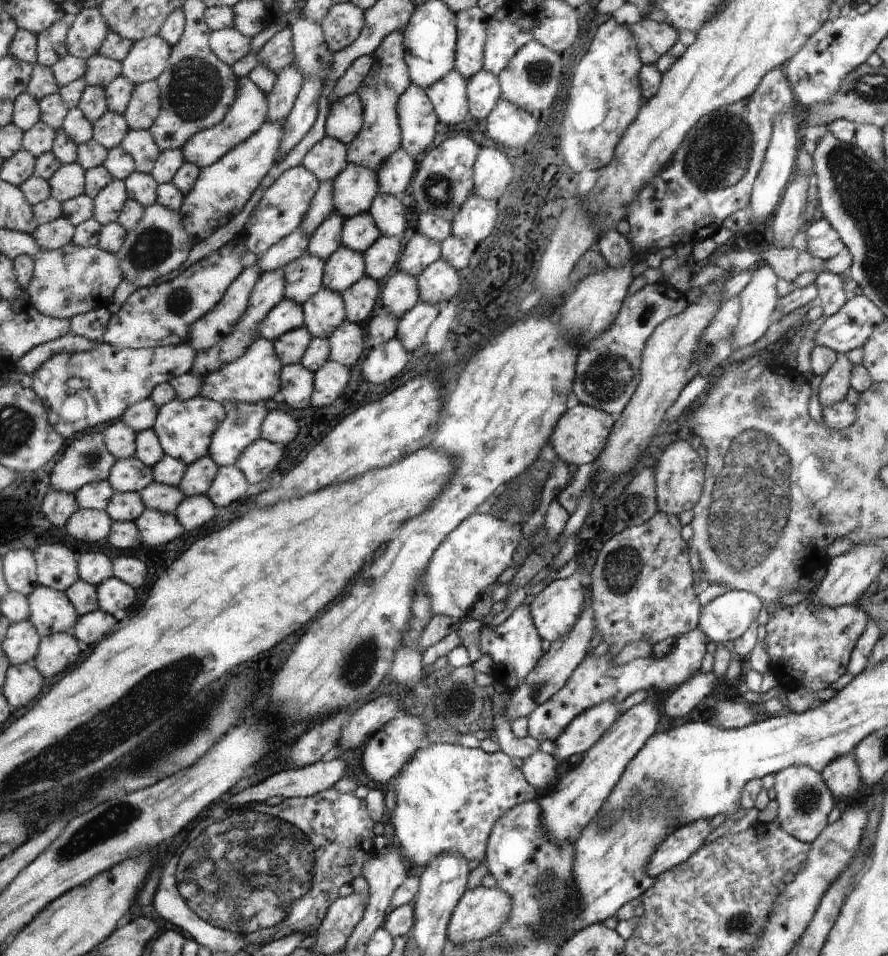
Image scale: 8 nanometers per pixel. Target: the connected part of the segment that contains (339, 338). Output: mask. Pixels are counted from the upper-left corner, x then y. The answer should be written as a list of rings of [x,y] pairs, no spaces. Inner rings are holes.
[[[345,320],[328,338],[332,345],[329,359],[350,368],[362,356],[362,330],[356,324]]]

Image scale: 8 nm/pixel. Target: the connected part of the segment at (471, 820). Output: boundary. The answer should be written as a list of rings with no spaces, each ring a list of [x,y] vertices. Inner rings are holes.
[[[430,742],[422,745],[416,755],[400,770],[394,780],[394,792],[396,807],[390,815],[394,842],[412,862],[425,867],[446,851],[460,853],[468,862],[484,862],[488,838],[497,822],[513,806],[534,801],[540,794],[524,778],[522,771],[512,764],[511,758],[504,751],[487,753],[480,747],[471,749],[459,744]]]

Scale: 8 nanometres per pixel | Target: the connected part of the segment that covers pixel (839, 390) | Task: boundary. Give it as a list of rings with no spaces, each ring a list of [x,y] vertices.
[[[837,353],[837,362],[826,372],[818,386],[819,403],[822,407],[835,405],[845,398],[851,387],[850,372],[853,366],[846,353]]]

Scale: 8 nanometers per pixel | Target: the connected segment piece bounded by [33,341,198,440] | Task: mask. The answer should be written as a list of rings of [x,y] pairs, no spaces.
[[[102,341],[96,349],[87,353],[60,353],[53,356],[40,370],[35,372],[33,388],[45,401],[54,428],[66,440],[70,440],[100,424],[120,420],[126,411],[137,402],[150,399],[159,384],[168,382],[173,377],[191,373],[197,356],[198,351],[190,343],[158,348],[117,349],[114,345]]]

